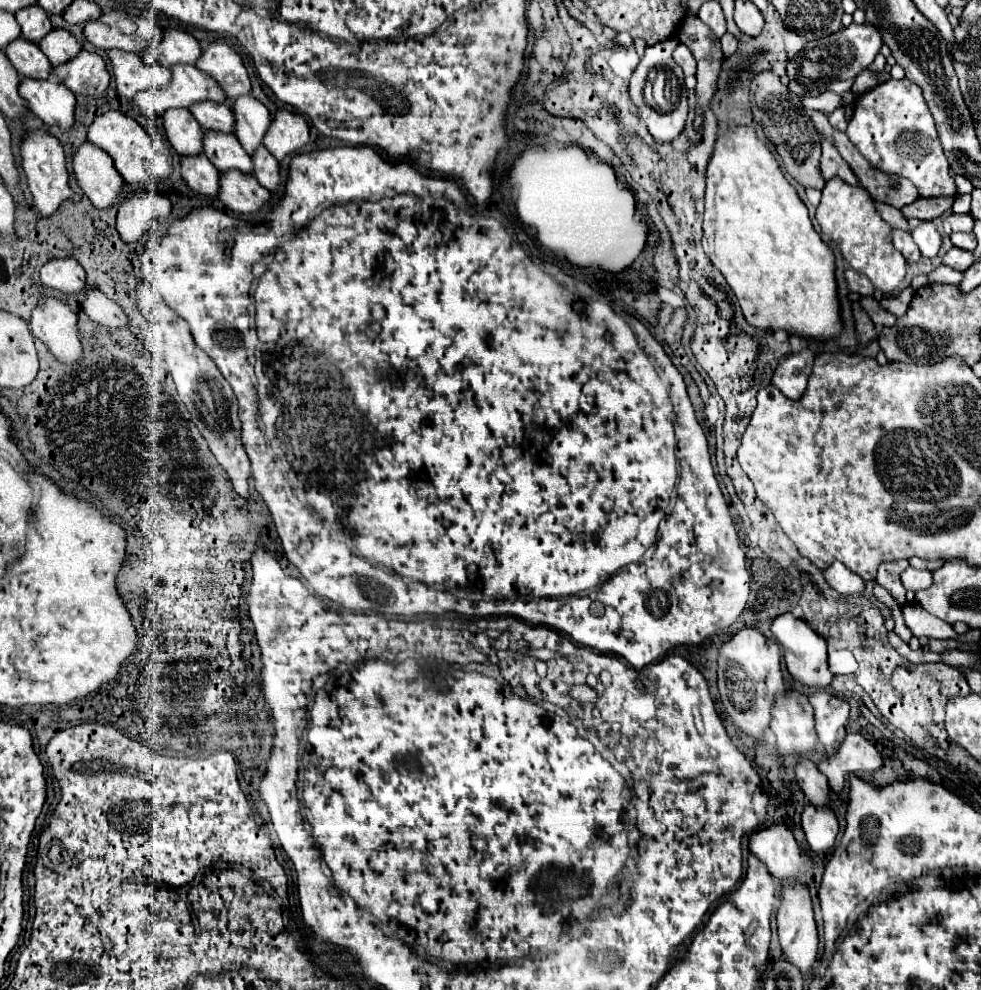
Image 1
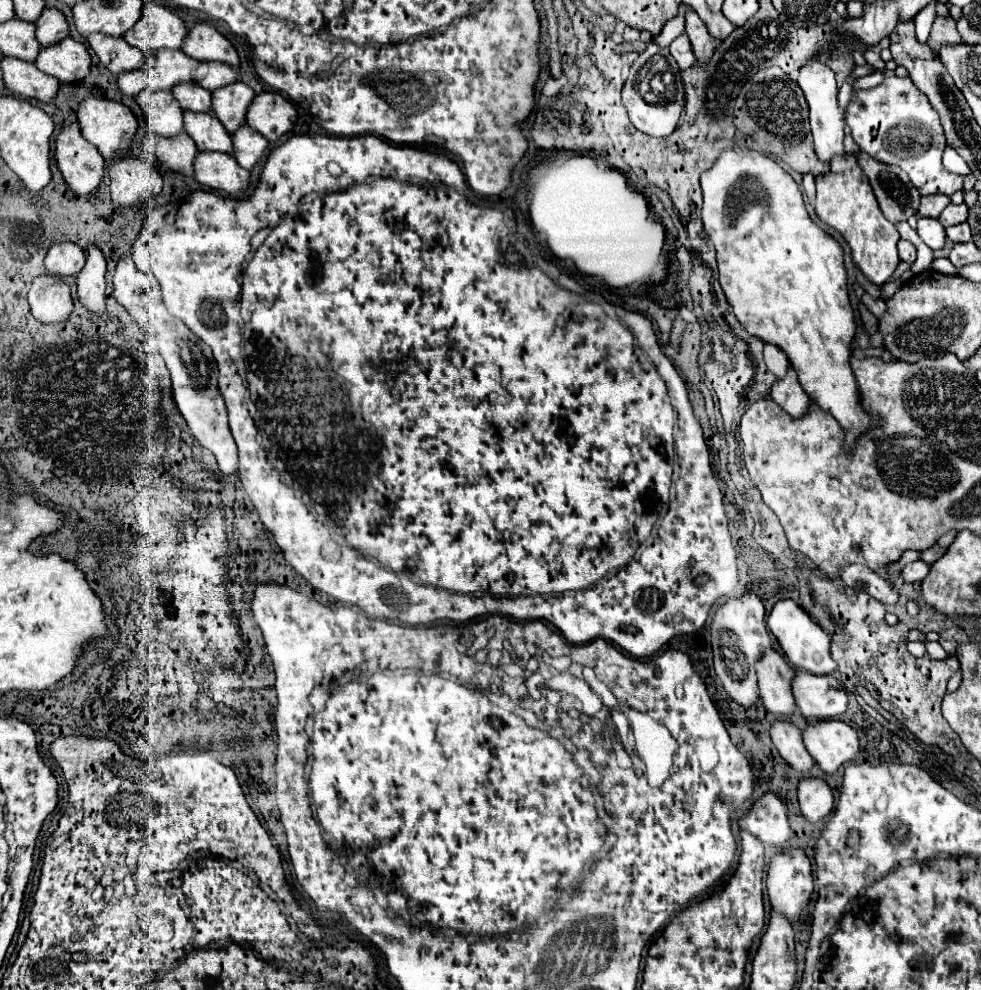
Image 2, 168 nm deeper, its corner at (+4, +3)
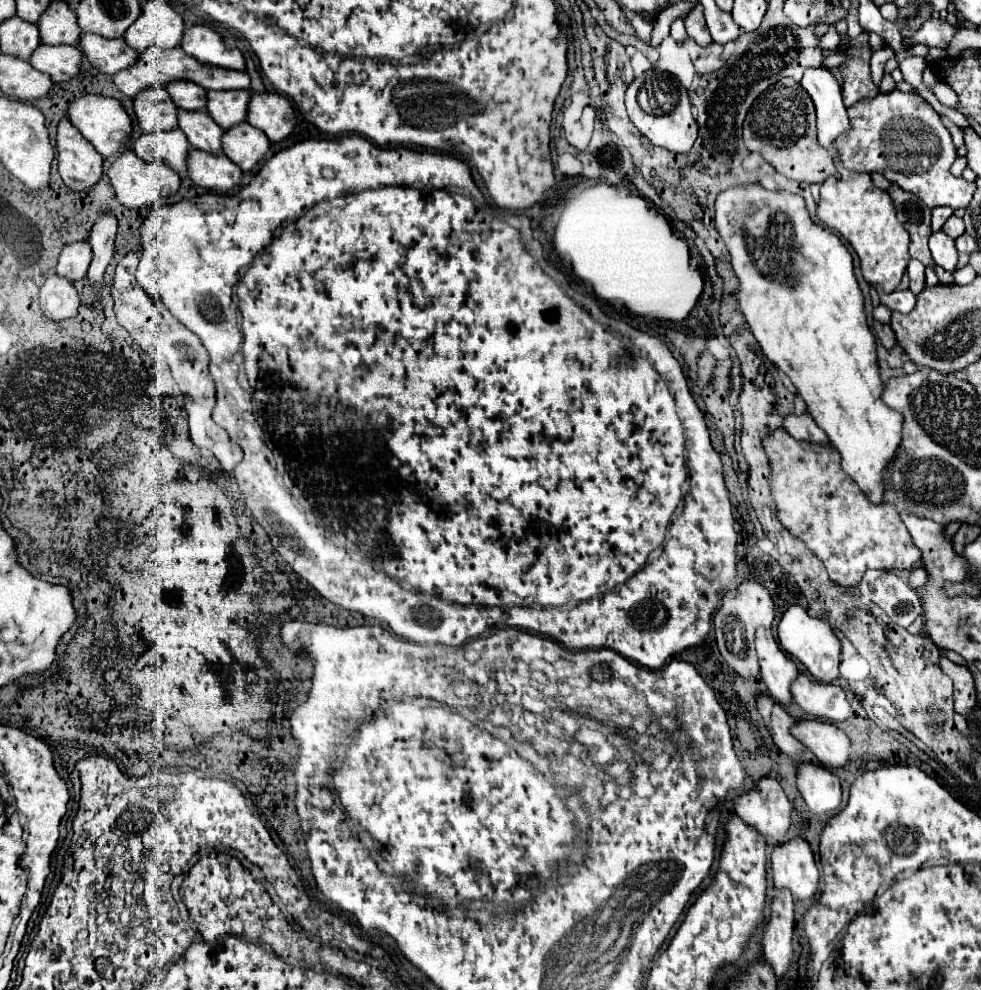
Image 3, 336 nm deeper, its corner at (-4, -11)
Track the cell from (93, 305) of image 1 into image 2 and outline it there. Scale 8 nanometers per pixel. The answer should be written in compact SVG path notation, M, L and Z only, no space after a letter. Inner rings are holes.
M97 244L87 248L87 262L77 274L77 294L83 306L91 312L105 312L105 270L107 262Z

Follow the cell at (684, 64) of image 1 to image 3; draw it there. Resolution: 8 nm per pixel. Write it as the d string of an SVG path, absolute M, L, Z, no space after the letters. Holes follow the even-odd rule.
M687 38L687 40L683 42L683 46L689 50L691 62L693 62L697 74L707 74L707 72L719 70L719 66L723 66L723 60L721 60L723 46L711 44L711 46L707 46L707 48L701 48L701 46L697 46L691 38Z

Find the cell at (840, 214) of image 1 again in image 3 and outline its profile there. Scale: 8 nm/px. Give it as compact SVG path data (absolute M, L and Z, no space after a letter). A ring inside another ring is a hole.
M837 158L835 162L837 162L839 178L831 176L821 184L821 200L817 206L817 218L821 220L825 228L839 232L845 240L849 240L849 244L853 246L853 250L857 252L861 260L861 272L865 280L869 284L879 284L885 294L891 294L899 286L905 274L907 262L911 260L907 252L909 234L895 218L895 210L893 210L889 194L879 190L871 182L869 174L851 172L845 166L841 166Z

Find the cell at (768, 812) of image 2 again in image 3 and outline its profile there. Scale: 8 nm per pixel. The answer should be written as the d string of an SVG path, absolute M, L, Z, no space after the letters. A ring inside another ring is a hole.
M759 780L751 792L735 800L735 814L759 830L771 846L787 842L791 828L791 802L777 780Z

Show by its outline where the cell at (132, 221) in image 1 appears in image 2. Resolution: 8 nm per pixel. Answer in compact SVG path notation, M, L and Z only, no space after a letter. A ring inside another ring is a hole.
M137 156L115 158L107 166L107 174L111 180L111 198L119 206L145 203L162 191L163 180L159 170Z

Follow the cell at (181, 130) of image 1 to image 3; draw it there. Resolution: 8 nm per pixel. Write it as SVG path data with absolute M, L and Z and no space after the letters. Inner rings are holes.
M147 88L133 102L139 124L145 132L169 132L177 126L177 106L165 88Z

